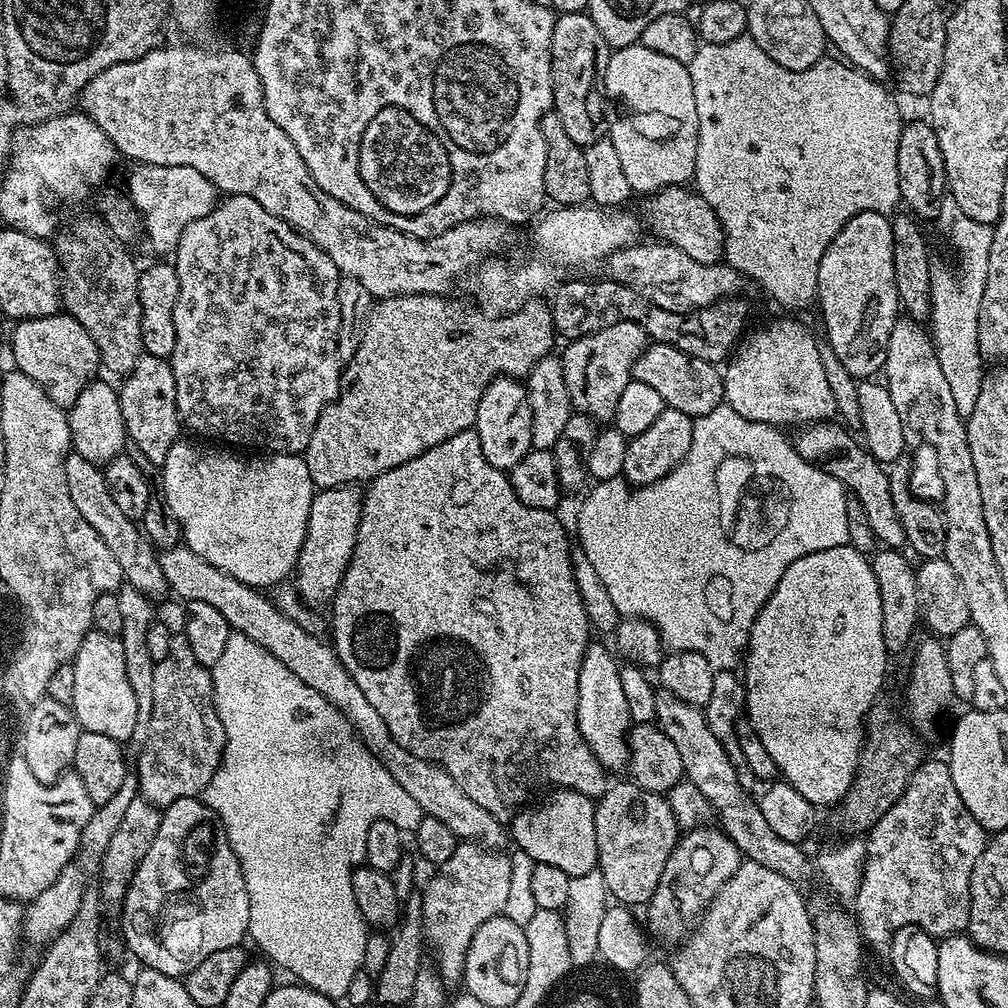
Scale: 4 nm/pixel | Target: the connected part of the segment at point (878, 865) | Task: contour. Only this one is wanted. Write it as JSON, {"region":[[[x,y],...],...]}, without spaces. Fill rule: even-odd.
{"region":[[[928,758],[918,766],[916,773],[910,778],[902,798],[898,798],[898,802],[894,802],[894,806],[890,806],[890,810],[886,810],[886,814],[882,814],[882,818],[878,818],[876,825],[867,833],[866,843],[868,856],[864,860],[864,873],[860,879],[860,888],[856,892],[854,901],[854,919],[860,926],[861,937],[867,943],[869,940],[874,947],[887,949],[891,945],[892,935],[902,926],[910,926],[911,924],[916,924],[922,930],[926,930],[933,938],[955,936],[967,929],[970,922],[970,902],[972,901],[970,898],[970,874],[974,870],[974,862],[978,862],[984,849],[986,833],[983,826],[974,818],[974,814],[970,814],[970,810],[966,810],[966,802],[962,802],[958,789],[954,786],[954,778],[950,778],[948,765],[943,759],[931,760]]]}

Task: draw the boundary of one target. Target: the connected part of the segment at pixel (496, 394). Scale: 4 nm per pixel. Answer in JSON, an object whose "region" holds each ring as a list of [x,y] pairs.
{"region":[[[497,378],[491,380],[488,388],[482,394],[476,411],[474,430],[478,434],[478,442],[482,446],[482,454],[486,454],[486,462],[490,466],[501,470],[510,470],[526,458],[526,454],[532,451],[532,415],[530,414],[530,402],[528,401],[527,387],[516,378]]]}

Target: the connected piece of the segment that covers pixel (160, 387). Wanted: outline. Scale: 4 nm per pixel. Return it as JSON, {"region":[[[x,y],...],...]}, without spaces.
{"region":[[[143,355],[138,358],[134,368],[123,377],[124,385],[119,385],[118,395],[122,406],[122,422],[125,437],[150,462],[162,466],[166,462],[166,454],[170,454],[170,446],[181,439],[182,421],[178,410],[178,398],[174,386],[174,370],[168,360],[157,356]]]}

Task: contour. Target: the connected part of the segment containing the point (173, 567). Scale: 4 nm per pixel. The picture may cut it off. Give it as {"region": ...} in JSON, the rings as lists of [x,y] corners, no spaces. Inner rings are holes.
{"region":[[[187,546],[165,548],[159,553],[159,557],[162,574],[166,574],[173,597],[181,596],[181,601],[184,602],[193,600],[215,606],[221,612],[222,618],[226,618],[233,632],[241,632],[246,638],[274,654],[274,658],[278,658],[278,662],[287,666],[295,676],[302,678],[306,686],[318,690],[318,694],[325,696],[335,708],[344,713],[344,717],[350,721],[353,728],[362,733],[363,739],[374,755],[386,766],[386,770],[390,770],[390,774],[394,774],[394,782],[398,782],[398,786],[402,786],[402,790],[406,790],[406,794],[410,794],[414,802],[418,802],[418,806],[422,806],[425,816],[432,816],[438,822],[442,822],[456,835],[457,841],[480,844],[493,850],[505,847],[503,845],[504,836],[506,840],[505,825],[498,818],[494,818],[490,810],[478,806],[474,798],[469,798],[466,790],[462,790],[462,786],[458,786],[458,782],[454,782],[454,778],[450,778],[446,770],[442,770],[431,760],[423,760],[410,754],[402,746],[398,746],[398,742],[394,742],[386,722],[382,722],[378,710],[374,710],[374,706],[366,702],[366,694],[358,690],[358,682],[354,682],[352,675],[342,666],[331,643],[323,644],[318,637],[311,636],[290,617],[283,616],[264,597],[267,595],[261,589],[251,588],[246,582],[238,582],[238,578],[230,578],[230,574],[218,570],[218,566],[210,566],[206,558],[194,554],[194,550]]]}

